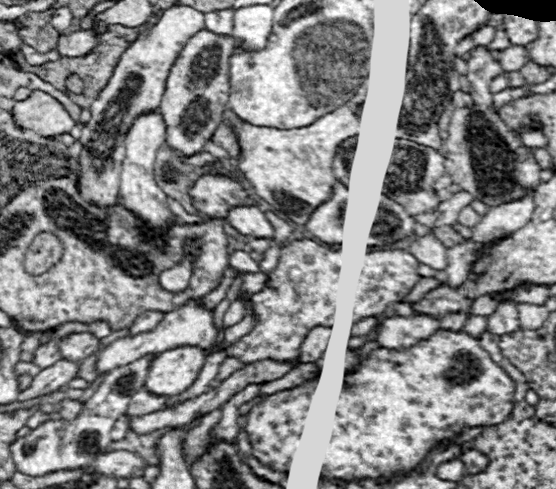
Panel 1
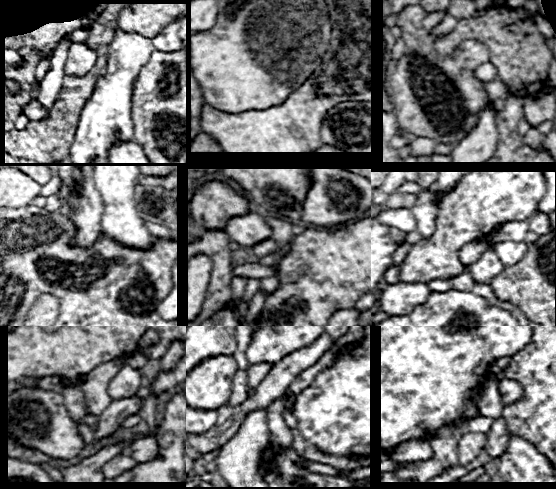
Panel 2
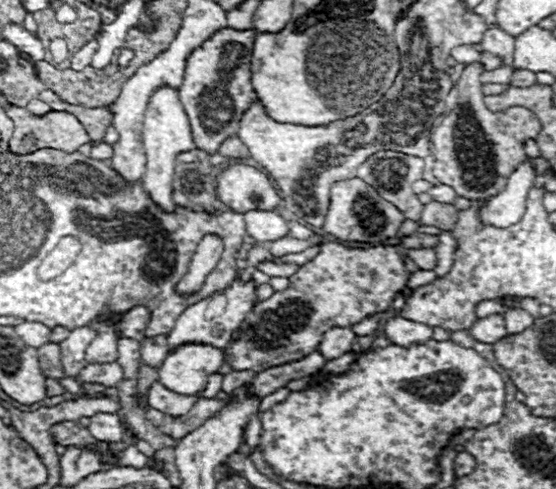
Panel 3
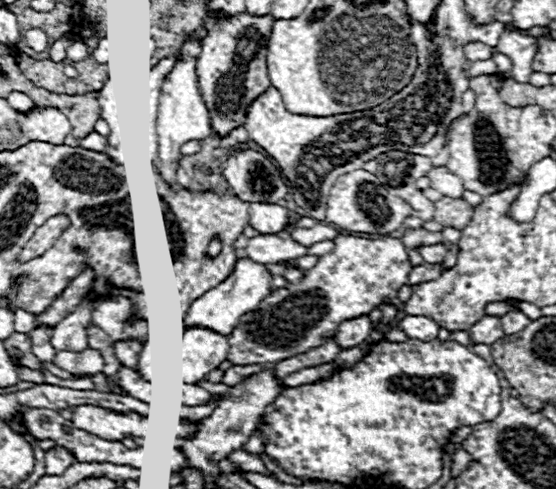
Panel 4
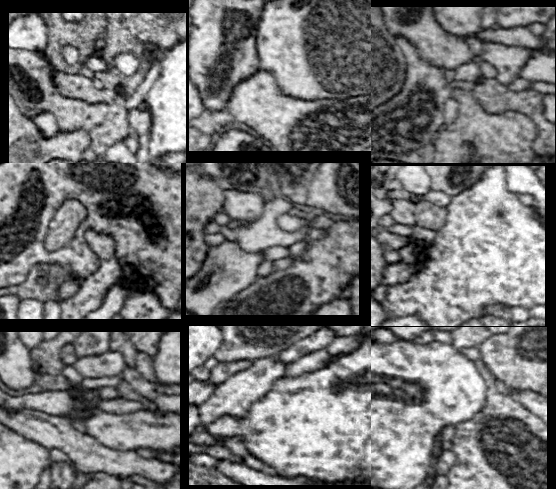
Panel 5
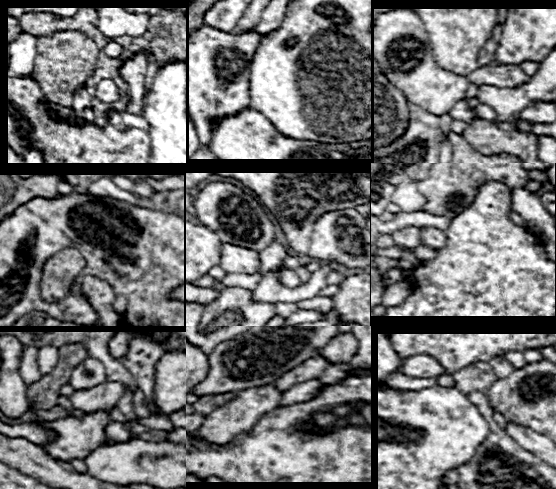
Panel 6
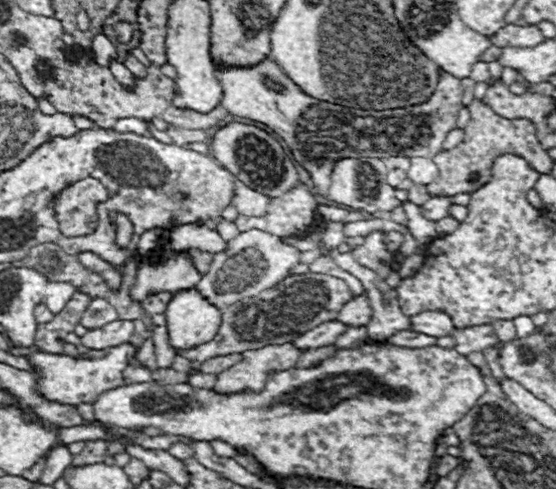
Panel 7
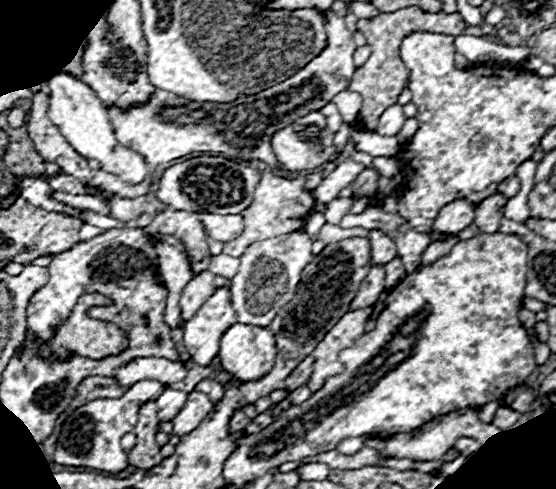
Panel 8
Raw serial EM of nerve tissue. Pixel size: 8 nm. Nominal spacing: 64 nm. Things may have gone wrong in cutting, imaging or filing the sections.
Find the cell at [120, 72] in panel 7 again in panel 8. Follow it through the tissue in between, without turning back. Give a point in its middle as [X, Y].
[93, 203]

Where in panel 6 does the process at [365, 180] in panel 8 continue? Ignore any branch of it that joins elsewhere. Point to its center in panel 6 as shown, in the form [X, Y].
[384, 264]

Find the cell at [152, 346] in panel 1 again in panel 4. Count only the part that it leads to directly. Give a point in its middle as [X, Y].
[219, 309]

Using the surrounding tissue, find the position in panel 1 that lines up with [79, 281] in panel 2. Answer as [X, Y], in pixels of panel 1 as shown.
[89, 227]

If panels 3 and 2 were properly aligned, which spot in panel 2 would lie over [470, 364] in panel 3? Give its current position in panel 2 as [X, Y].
[476, 309]

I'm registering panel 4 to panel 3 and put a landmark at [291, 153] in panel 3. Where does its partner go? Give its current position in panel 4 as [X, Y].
[297, 147]

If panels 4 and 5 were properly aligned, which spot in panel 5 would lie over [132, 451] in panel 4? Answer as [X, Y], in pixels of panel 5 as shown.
[140, 458]

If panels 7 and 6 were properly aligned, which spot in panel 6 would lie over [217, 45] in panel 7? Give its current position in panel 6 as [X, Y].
[195, 88]

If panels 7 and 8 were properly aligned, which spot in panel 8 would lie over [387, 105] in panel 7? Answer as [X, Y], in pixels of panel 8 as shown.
[287, 68]

